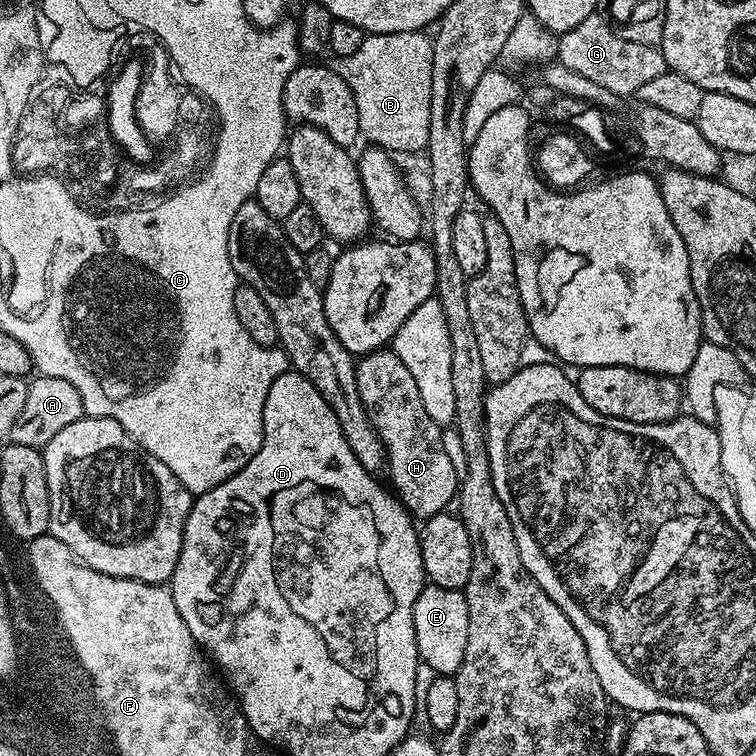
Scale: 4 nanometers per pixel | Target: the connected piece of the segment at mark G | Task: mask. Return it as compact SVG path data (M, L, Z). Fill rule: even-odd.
M600 14L587 16L582 22L578 22L578 26L559 33L558 62L566 66L566 70L574 70L574 74L582 74L582 78L598 82L598 86L610 90L618 98L635 97L640 88L646 86L646 82L669 71L666 58L660 53L659 47L626 42L626 38L617 34L615 27Z

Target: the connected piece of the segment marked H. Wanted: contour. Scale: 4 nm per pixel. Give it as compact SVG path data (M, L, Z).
M379 350L368 355L361 355L356 365L356 381L358 394L368 412L368 418L377 438L384 444L386 476L392 479L395 495L409 513L416 518L436 516L449 507L448 503L458 496L458 468L452 465L452 456L444 445L441 425L426 414L426 406L422 402L422 394L418 394L418 382L414 382L410 370L406 370L402 358L398 358L391 350Z

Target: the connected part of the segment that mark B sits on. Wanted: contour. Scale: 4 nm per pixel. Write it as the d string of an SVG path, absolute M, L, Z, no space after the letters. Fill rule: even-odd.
M423 31L395 32L394 34L369 33L354 53L333 57L330 66L354 94L358 110L361 137L387 151L423 151L429 140L430 78L433 76L432 40Z

